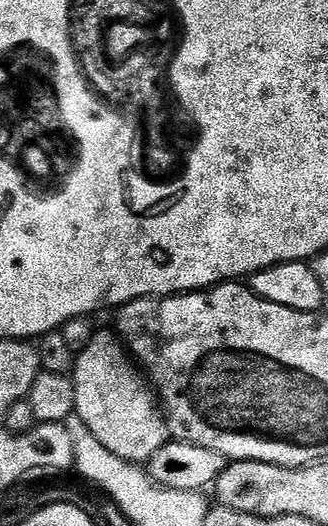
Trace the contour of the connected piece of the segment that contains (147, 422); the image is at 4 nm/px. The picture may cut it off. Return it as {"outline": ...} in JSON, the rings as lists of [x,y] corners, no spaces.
{"outline":[[[99,329],[92,340],[77,355],[72,371],[74,387],[76,388],[76,417],[84,420],[84,424],[108,448],[108,452],[135,464],[147,463],[170,437],[166,417],[159,409],[155,393],[147,384],[143,375],[136,369],[135,363],[128,357],[128,351],[122,345],[117,333]]]}

